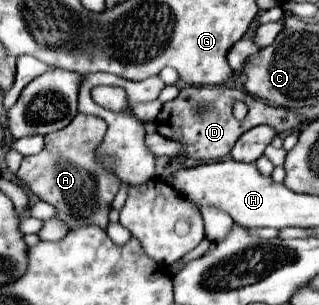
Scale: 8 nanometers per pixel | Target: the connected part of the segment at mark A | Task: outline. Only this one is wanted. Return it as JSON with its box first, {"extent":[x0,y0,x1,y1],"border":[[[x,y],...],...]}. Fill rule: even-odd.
{"extent":[16,114,120,228],"border":[[[76,114],[76,118],[58,132],[46,136],[46,146],[34,156],[26,156],[16,176],[26,184],[40,200],[58,208],[58,218],[64,220],[70,228],[82,224],[96,224],[106,228],[110,204],[120,188],[118,176],[104,170],[96,158],[94,148],[106,134],[106,122],[98,116]]]}

